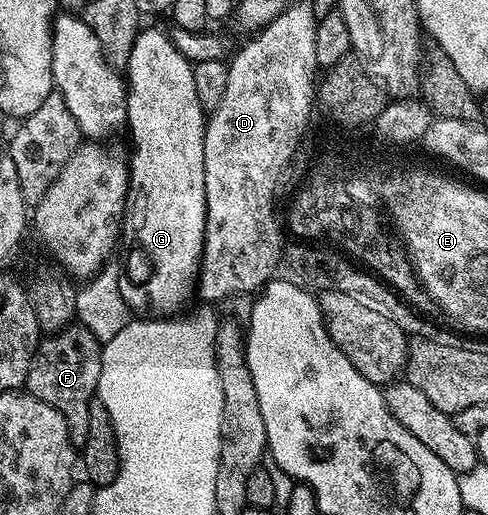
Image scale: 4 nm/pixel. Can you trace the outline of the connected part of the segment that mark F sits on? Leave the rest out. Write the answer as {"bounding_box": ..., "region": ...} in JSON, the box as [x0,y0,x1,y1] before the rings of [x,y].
{"bounding_box":[25,321,103,444],"region":[[[78,321],[69,324],[65,329],[48,334],[40,338],[39,348],[33,357],[33,365],[29,369],[29,377],[25,384],[26,390],[39,399],[46,399],[56,407],[65,417],[67,427],[71,430],[71,438],[76,444],[83,444],[89,433],[89,405],[91,400],[96,398],[99,390],[99,378],[101,377],[101,357],[103,356],[102,346],[86,327]]]}

